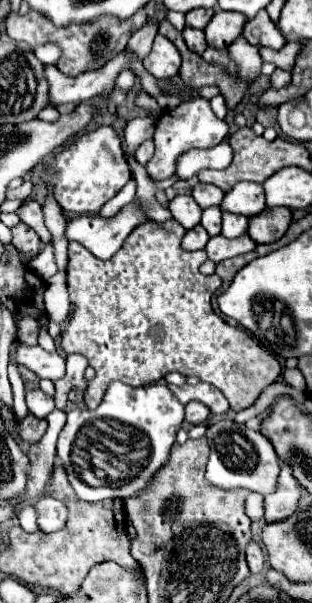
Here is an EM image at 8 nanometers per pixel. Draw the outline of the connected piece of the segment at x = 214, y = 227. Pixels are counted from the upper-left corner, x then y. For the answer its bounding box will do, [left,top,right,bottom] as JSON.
[200,207,222,237]

